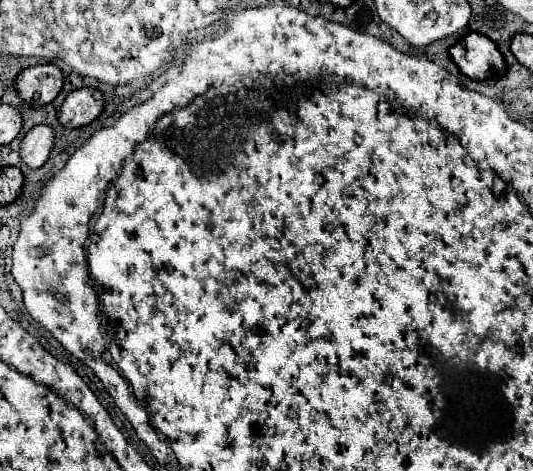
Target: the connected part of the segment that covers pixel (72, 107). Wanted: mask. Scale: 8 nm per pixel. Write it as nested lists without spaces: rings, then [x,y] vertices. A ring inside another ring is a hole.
[[[82,87],[82,89],[72,91],[64,99],[64,103],[62,103],[60,111],[58,111],[58,121],[66,129],[84,127],[102,113],[102,107],[104,107],[102,93],[96,91],[96,89]]]

